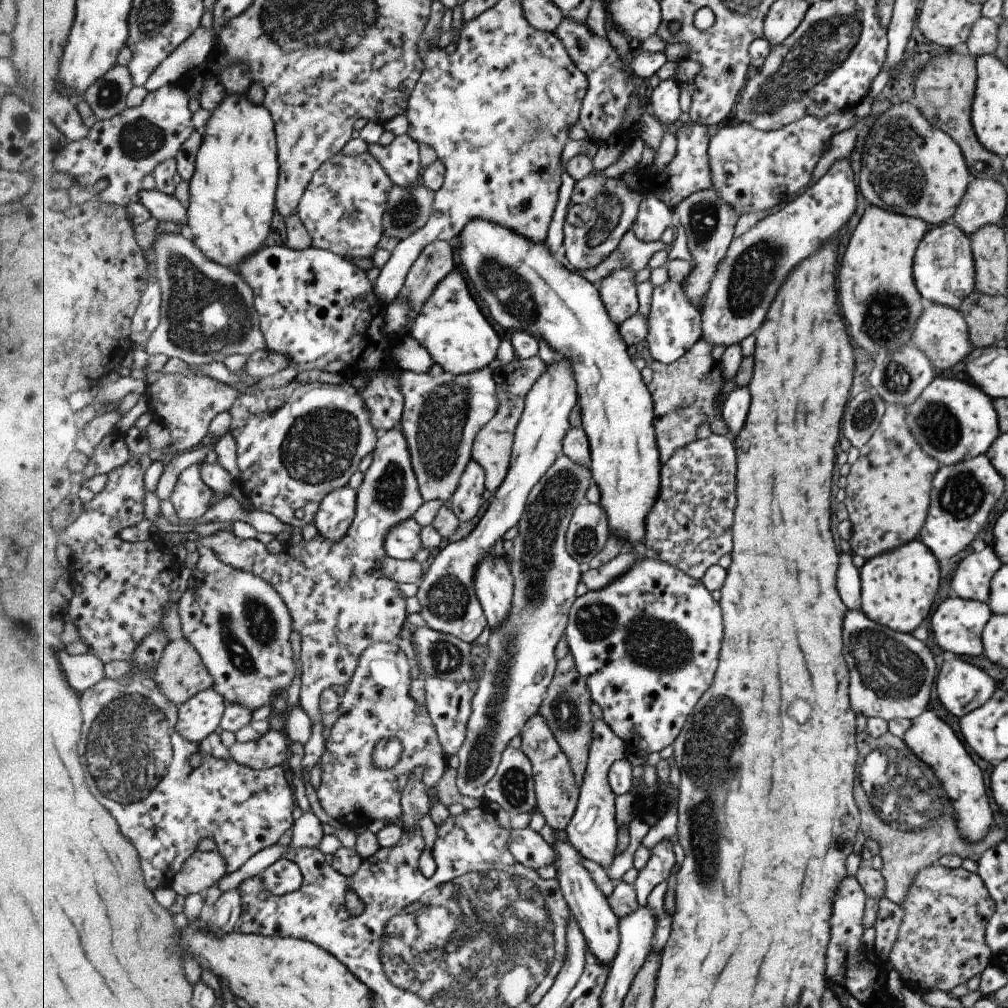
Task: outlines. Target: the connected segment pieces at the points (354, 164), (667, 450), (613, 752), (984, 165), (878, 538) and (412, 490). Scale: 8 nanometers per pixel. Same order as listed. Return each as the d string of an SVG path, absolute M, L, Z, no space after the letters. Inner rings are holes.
M340 152L333 156L317 170L300 200L298 215L311 233L312 246L333 251L342 257L372 258L379 240L384 236L384 216L388 212L388 198L393 185L395 184L385 172L384 166L369 152L359 156L347 156Z
M701 338L678 362L666 365L654 361L651 365L653 380L649 383L649 388L656 406L654 423L658 446L661 449L661 462L669 462L676 450L697 440L699 426L703 422L709 423L712 416L721 414L718 410L720 396L737 388L735 380L724 380L722 363L711 358L711 350L712 344Z
M594 719L594 735L590 746L588 769L580 787L580 801L576 814L566 829L567 837L583 857L598 862L606 870L615 860L619 825L616 821L616 794L610 785L608 774L619 759L629 758L630 753L625 741L617 736L616 731L605 722L605 719Z
M947 50L931 57L917 73L912 86L912 96L917 110L931 126L949 135L961 149L967 170L972 178L995 178L1002 171L1002 158L985 150L976 139L970 121L970 104L976 83L975 56L957 54Z
M886 405L873 436L867 440L865 446L858 448L857 459L847 474L843 506L847 508L847 518L851 523L849 538L851 554L858 554L866 561L876 554L887 552L917 538L919 529L925 522L932 478L939 467L934 458L919 448L905 426L903 406Z
M400 427L395 429L388 430L387 432L381 434L380 440L377 443L376 449L373 454L373 461L371 466L368 468L367 472L364 473L363 482L358 488L358 505L355 520L351 525L351 528L348 530L348 533L337 543L331 542L327 540L324 536L317 534L315 538L310 540L309 542L305 542L305 540L301 539L297 544L291 545L289 547L285 547L283 551L278 554L271 554L267 548L265 548L265 544L263 542L258 542L256 539L242 539L238 537L232 530L223 530L217 531L210 537L210 547L211 550L221 559L221 562L227 563L231 565L233 568L244 570L254 575L260 576L264 578L271 586L274 586L277 589L277 592L284 598L284 601L287 603L289 607L290 613L292 614L292 630L297 631L300 634L301 638L301 653L300 653L300 678L302 681L300 694L299 694L299 702L300 705L307 711L307 714L311 717L312 723L314 724L312 730L311 740L305 745L306 755L304 758L304 763L302 764L301 772L305 770L305 772L311 772L313 770L313 766L319 762L319 758L325 754L326 751L326 742L327 739L324 735L324 720L322 719L323 712L320 707L320 696L321 693L324 692L325 689L328 689L330 686L335 686L335 684L344 684L348 685L355 669L358 665L358 660L361 654L364 653L364 650L367 650L369 646L375 644L376 642L388 642L395 643L396 639L399 638L399 632L401 632L401 628L405 626L405 620L407 620L408 616L408 604L407 598L403 595L403 592L399 591L399 586L397 586L398 582L387 578L380 571L380 562L382 558L385 558L388 554L385 548L385 539L388 535L388 532L399 523L403 523L409 519L411 516L425 504L424 496L420 491L420 482L418 481L416 470L413 466L412 461L412 450L408 443L408 438L403 430Z

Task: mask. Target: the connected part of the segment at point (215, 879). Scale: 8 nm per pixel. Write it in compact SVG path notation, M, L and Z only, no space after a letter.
M197 851L173 878L172 887L183 900L215 886L227 873L228 862L220 851Z

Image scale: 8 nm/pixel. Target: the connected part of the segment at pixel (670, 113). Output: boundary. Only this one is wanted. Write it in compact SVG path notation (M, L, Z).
M674 78L660 81L651 92L649 110L667 127L675 129L679 126L679 116L683 110L683 104L679 104L681 98L681 83Z

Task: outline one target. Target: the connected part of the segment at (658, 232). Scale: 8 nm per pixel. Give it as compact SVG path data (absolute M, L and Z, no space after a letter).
M651 192L645 194L634 231L641 242L657 242L663 238L663 232L673 224L674 211Z

